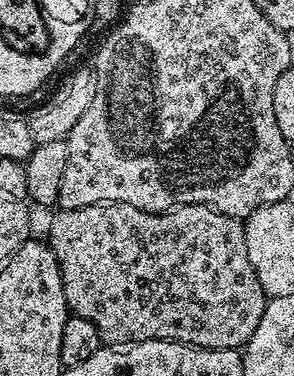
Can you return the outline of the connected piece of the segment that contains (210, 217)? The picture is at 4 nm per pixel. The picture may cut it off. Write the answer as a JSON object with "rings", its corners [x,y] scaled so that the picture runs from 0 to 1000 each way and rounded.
{"rings":[[[316,540],[282,556],[197,559],[190,569],[167,593],[160,644],[187,673],[187,694],[201,694],[228,811],[245,835],[296,843],[296,854],[310,854],[310,864],[337,875],[347,915],[435,918],[517,902],[565,902],[585,912],[639,912],[650,923],[789,934],[830,926],[833,910],[867,886],[881,843],[895,843],[901,830],[908,787],[895,758],[881,758],[881,737],[867,737],[867,715],[854,715],[854,684],[840,684],[840,630],[823,585],[793,582],[782,572],[745,566],[735,551],[697,551],[687,540],[622,540],[575,561],[490,561],[429,540]]]}

